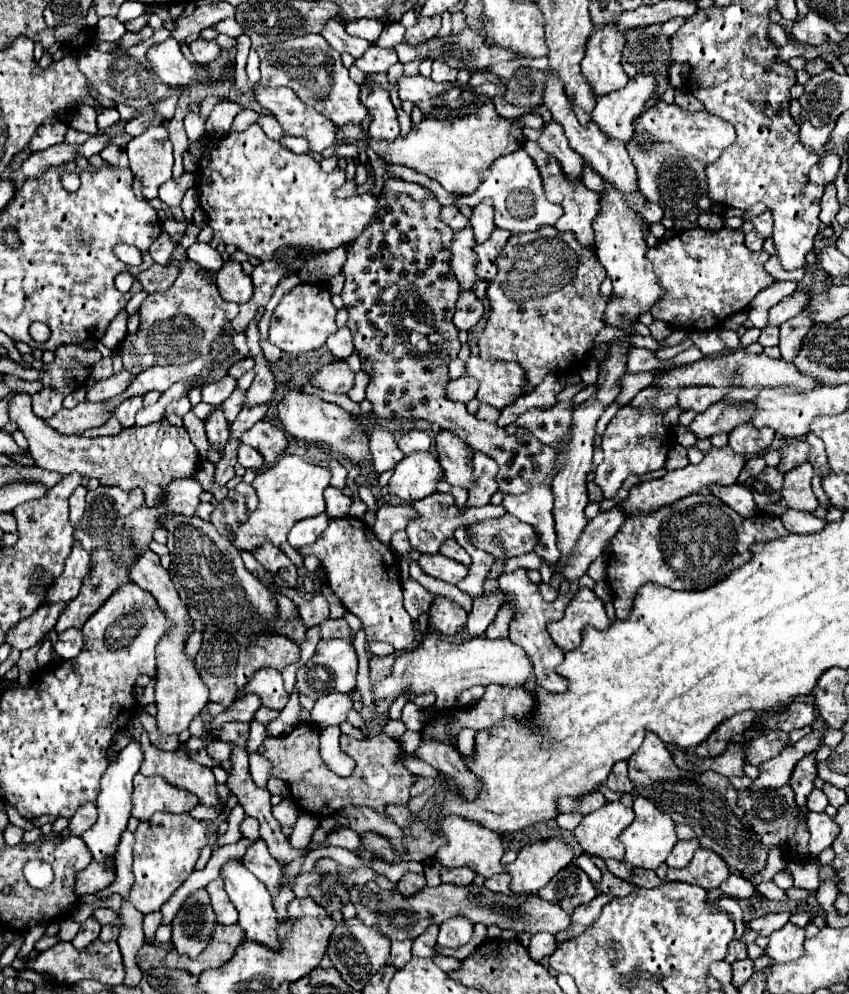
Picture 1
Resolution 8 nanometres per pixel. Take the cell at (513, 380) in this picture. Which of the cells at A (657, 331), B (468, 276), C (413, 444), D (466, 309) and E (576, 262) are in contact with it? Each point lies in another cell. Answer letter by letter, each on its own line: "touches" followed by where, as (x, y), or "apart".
A: apart
B: apart
C: apart
D: apart
E: touches (508, 361)

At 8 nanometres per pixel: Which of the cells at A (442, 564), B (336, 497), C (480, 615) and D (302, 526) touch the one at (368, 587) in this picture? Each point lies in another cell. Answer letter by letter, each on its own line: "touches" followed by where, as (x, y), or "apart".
A: apart
B: touches (338, 517)
C: apart
D: touches (317, 537)

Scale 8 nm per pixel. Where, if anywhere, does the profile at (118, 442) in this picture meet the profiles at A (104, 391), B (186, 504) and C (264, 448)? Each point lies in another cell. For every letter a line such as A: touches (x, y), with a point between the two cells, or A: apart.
A: apart
B: touches (169, 485)
C: apart

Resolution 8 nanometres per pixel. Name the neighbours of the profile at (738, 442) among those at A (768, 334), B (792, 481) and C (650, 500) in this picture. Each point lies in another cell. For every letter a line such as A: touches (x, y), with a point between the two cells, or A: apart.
A: apart
B: apart
C: touches (736, 452)

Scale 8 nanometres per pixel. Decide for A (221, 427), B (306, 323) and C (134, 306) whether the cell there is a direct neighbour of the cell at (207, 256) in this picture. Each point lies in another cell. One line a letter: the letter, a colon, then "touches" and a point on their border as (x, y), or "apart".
A: apart
B: apart
C: apart

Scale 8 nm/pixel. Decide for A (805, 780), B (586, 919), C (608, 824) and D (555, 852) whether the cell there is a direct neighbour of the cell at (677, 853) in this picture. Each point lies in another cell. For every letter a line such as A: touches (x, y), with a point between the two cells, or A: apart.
A: apart
B: apart
C: apart
D: apart

